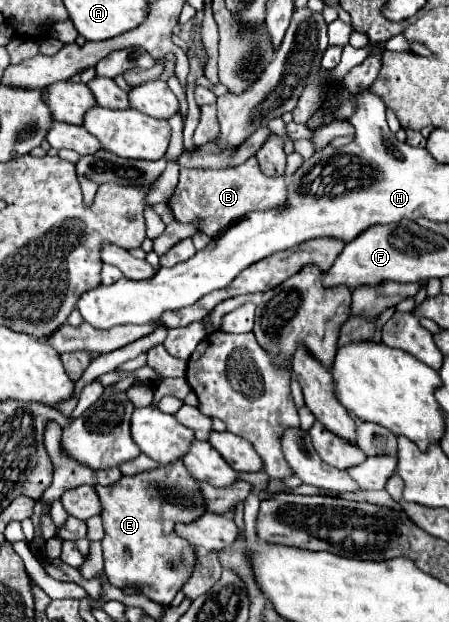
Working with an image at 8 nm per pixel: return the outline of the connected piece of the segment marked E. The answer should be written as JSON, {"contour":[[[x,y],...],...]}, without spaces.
{"contour":[[[183,461],[169,467],[125,475],[111,487],[95,487],[103,503],[105,575],[111,585],[139,587],[155,603],[171,603],[177,591],[189,581],[197,563],[195,547],[175,533],[177,523],[193,523],[205,511],[199,481],[187,471]]]}

